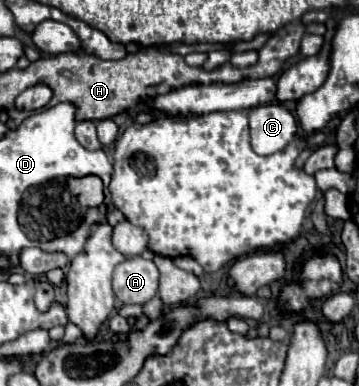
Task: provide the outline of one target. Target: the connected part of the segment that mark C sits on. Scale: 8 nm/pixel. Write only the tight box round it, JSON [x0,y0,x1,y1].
[249,103,297,155]

